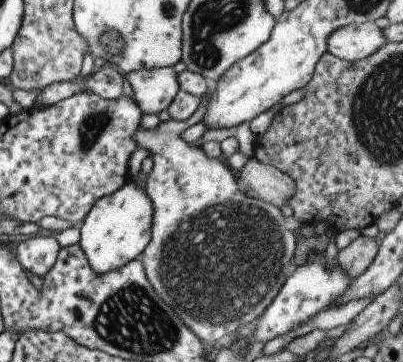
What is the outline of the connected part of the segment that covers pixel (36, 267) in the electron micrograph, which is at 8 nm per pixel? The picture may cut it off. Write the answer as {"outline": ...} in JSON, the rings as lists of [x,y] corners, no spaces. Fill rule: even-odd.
{"outline":[[[48,233],[46,236],[41,235],[22,241],[16,249],[16,260],[21,267],[41,278],[55,265],[60,245],[56,237]]]}

